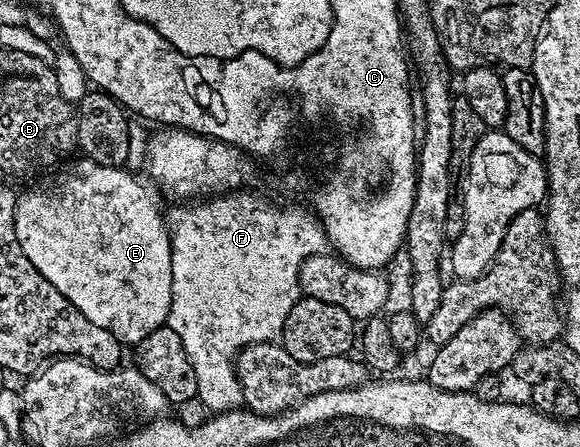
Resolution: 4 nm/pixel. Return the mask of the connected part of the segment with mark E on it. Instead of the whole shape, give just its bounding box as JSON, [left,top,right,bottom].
[16,159,171,346]

